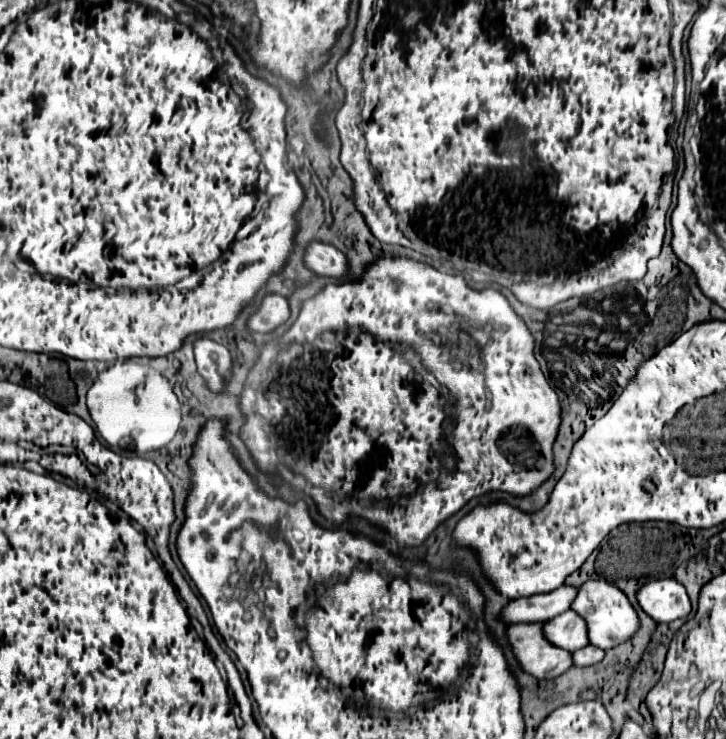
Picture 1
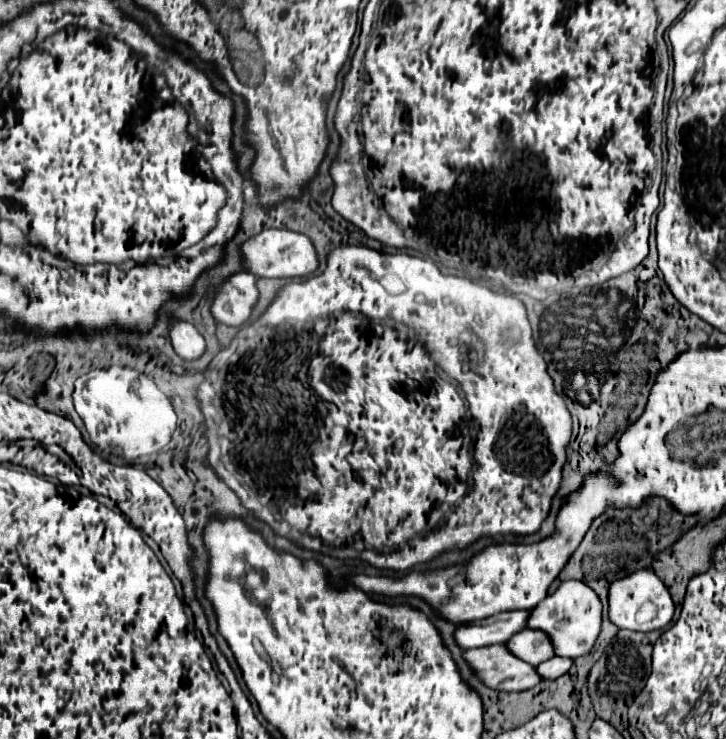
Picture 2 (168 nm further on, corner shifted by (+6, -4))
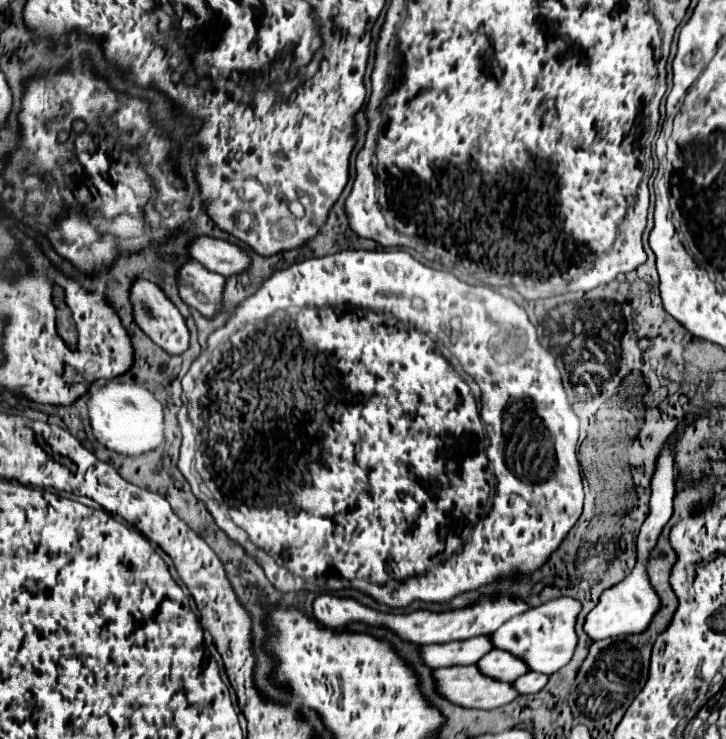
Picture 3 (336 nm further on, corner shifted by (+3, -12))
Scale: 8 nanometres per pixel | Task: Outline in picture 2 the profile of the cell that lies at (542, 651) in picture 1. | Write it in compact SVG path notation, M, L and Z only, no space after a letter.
M504 644L466 650L464 660L484 686L498 692L522 692L540 682L534 666L516 660Z

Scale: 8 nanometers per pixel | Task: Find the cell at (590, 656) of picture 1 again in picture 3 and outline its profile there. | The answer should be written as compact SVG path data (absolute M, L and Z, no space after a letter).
M527 672L519 680L515 680L515 688L521 694L535 694L535 692L543 690L547 686L547 682L549 682L549 676L543 676L539 672Z

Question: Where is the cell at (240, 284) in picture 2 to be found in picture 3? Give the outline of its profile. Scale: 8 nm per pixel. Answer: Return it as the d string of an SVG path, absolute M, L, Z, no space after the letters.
M187 262L179 272L179 294L183 302L207 318L215 318L223 310L223 290L227 278L209 272L199 262Z

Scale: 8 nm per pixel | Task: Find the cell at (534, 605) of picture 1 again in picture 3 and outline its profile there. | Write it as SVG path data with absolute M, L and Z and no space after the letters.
M477 636L467 638L463 642L445 642L445 644L431 644L423 646L423 660L431 668L455 666L455 664L477 664L487 652L495 646L491 644L491 636Z

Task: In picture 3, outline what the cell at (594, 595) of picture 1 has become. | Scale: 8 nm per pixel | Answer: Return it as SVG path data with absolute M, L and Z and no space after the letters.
M569 596L555 598L547 604L541 604L537 608L531 608L529 612L523 612L523 616L515 616L503 628L491 634L491 640L495 648L503 648L519 658L523 658L533 672L543 672L543 674L553 674L561 670L563 666L569 664L569 660L575 654L577 646L577 616L581 612L581 602Z

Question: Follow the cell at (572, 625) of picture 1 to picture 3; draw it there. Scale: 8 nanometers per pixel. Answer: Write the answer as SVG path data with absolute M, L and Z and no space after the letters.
M493 650L487 656L483 656L477 666L487 674L493 676L495 680L503 680L503 682L515 682L519 676L527 674L529 668L523 664L523 660L519 660L517 656L511 656L511 652L503 652L503 650Z

